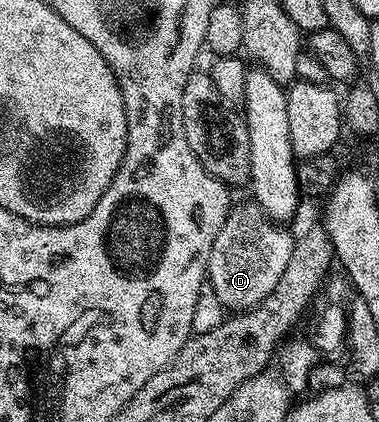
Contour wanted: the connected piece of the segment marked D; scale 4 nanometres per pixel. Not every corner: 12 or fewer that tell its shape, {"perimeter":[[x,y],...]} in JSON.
{"perimeter":[[253,203],[216,235],[208,283],[225,310],[274,289],[295,236]]}

